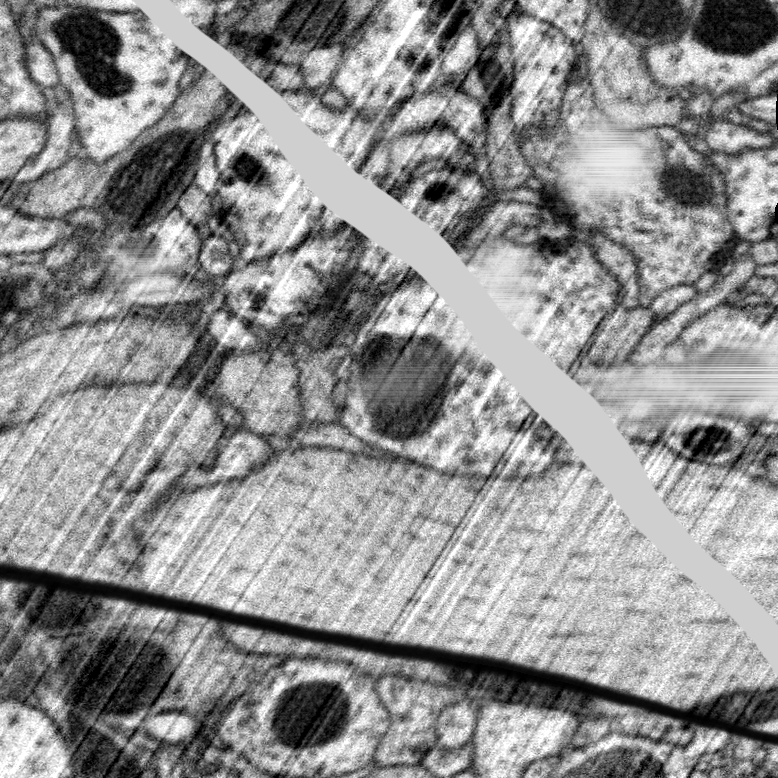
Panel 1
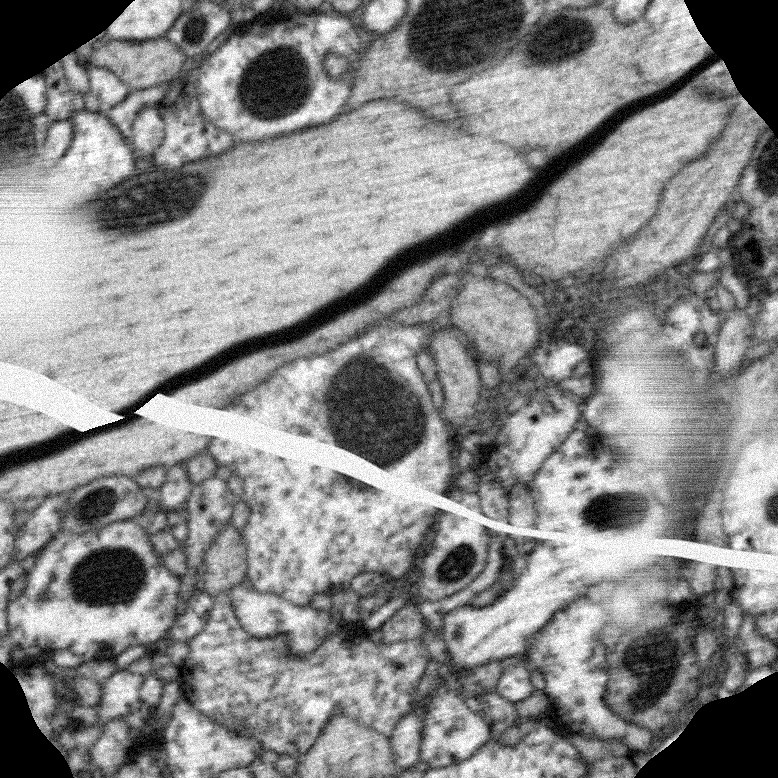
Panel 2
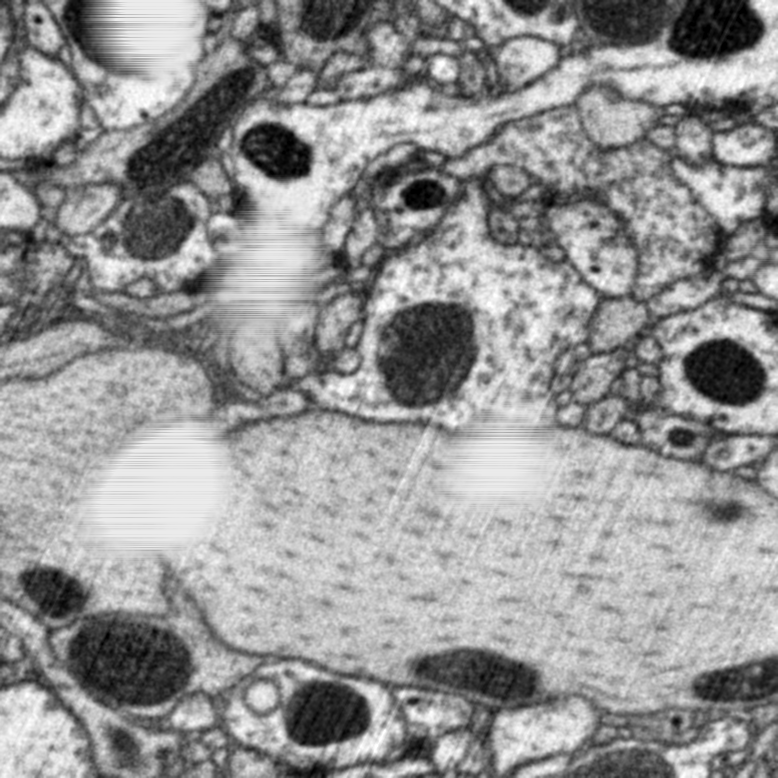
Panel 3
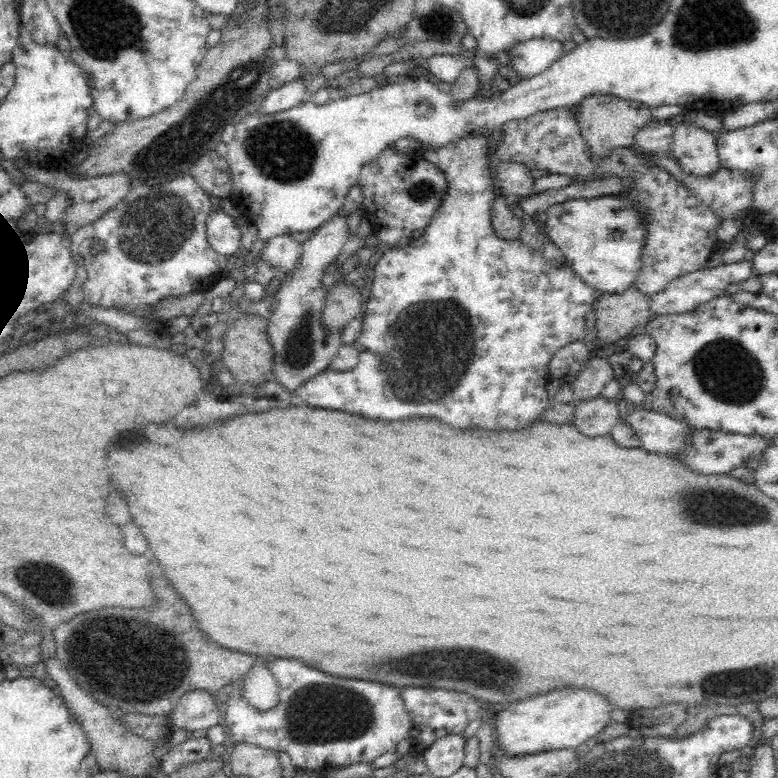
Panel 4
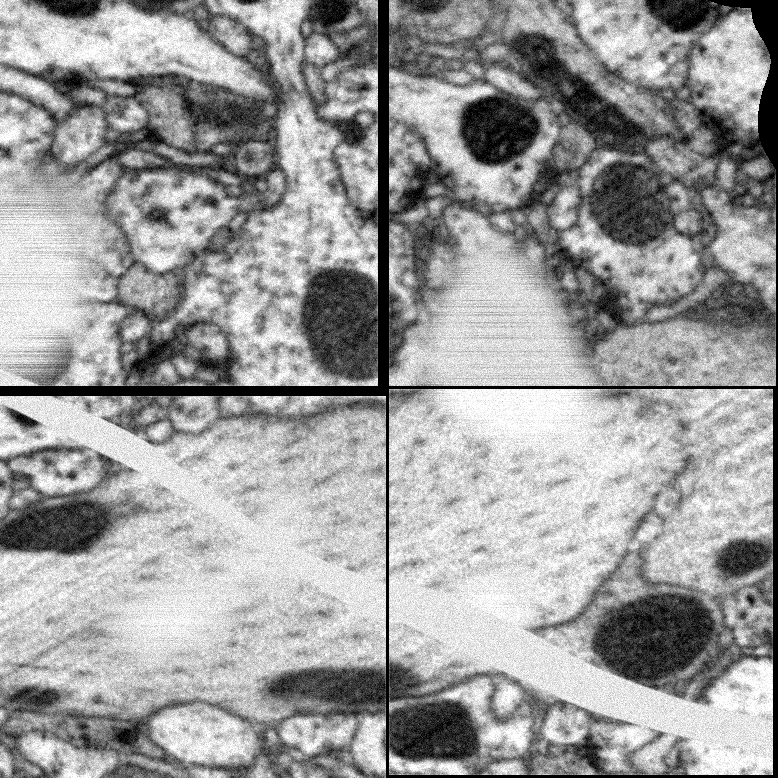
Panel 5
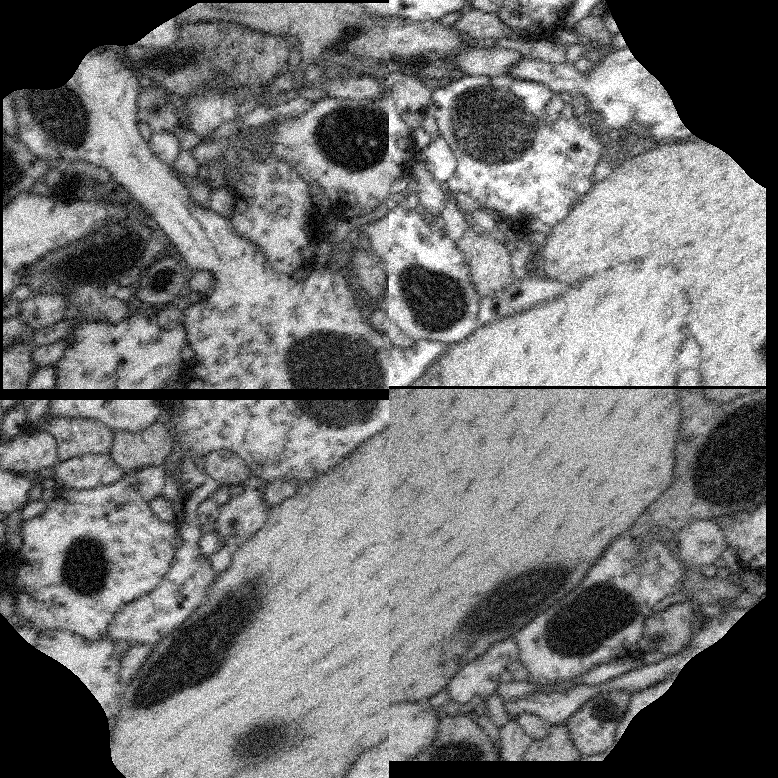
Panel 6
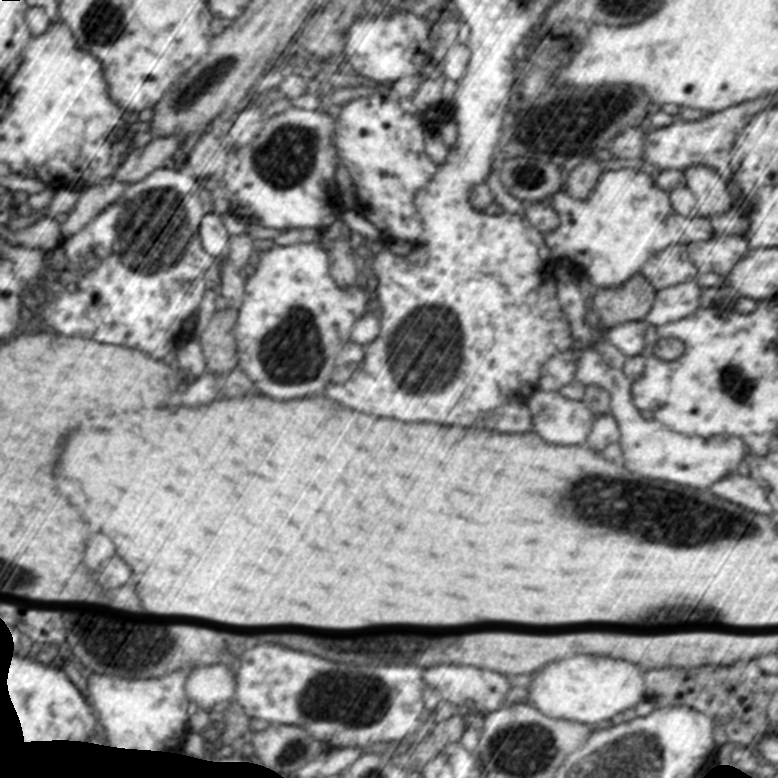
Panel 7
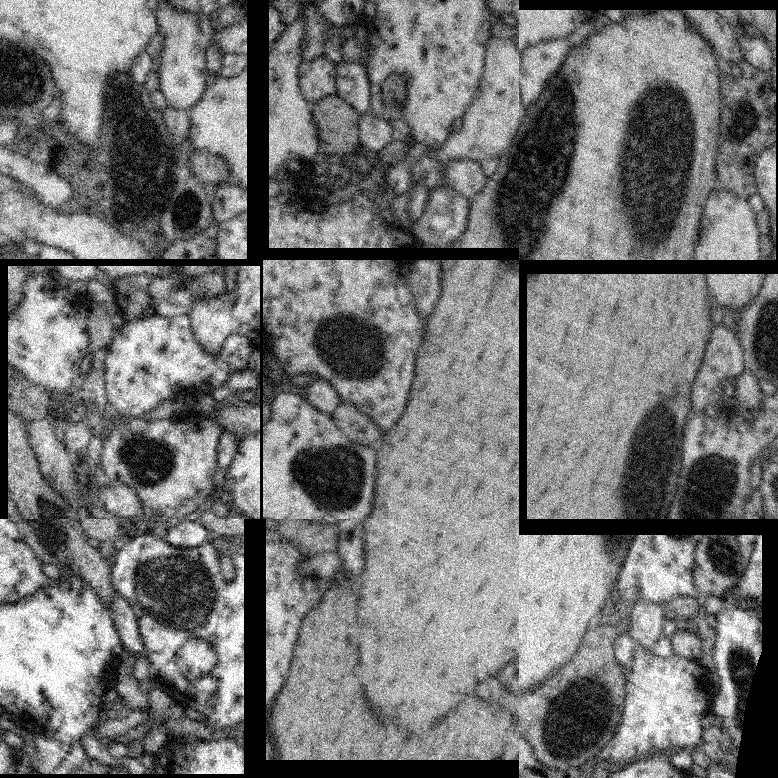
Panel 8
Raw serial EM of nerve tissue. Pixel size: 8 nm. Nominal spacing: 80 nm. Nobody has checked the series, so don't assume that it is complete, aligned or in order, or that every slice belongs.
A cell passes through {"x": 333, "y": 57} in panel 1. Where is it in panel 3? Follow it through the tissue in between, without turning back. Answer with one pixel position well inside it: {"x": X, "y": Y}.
{"x": 298, "y": 89}

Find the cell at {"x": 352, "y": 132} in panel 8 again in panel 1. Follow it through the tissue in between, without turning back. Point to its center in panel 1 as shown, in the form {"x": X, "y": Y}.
{"x": 616, "y": 338}

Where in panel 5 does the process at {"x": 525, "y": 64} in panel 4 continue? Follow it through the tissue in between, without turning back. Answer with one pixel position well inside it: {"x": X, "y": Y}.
{"x": 237, "y": 40}

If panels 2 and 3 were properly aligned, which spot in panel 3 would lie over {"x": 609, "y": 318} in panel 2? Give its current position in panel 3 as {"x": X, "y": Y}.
{"x": 174, "y": 303}

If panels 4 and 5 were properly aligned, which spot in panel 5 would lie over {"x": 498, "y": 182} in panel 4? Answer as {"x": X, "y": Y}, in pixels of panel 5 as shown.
{"x": 275, "y": 163}

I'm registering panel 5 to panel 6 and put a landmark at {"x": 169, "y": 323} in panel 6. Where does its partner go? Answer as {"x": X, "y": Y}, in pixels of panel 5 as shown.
{"x": 233, "y": 193}

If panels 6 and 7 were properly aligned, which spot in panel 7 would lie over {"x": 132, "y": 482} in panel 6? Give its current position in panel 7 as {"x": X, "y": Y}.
{"x": 649, "y": 334}

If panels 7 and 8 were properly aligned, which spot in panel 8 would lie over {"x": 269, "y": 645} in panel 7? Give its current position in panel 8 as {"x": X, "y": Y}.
{"x": 621, "y": 570}

